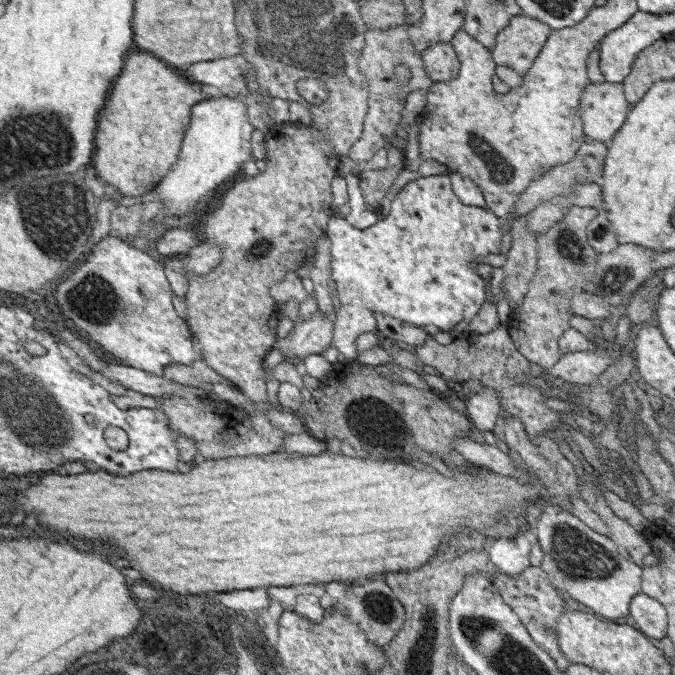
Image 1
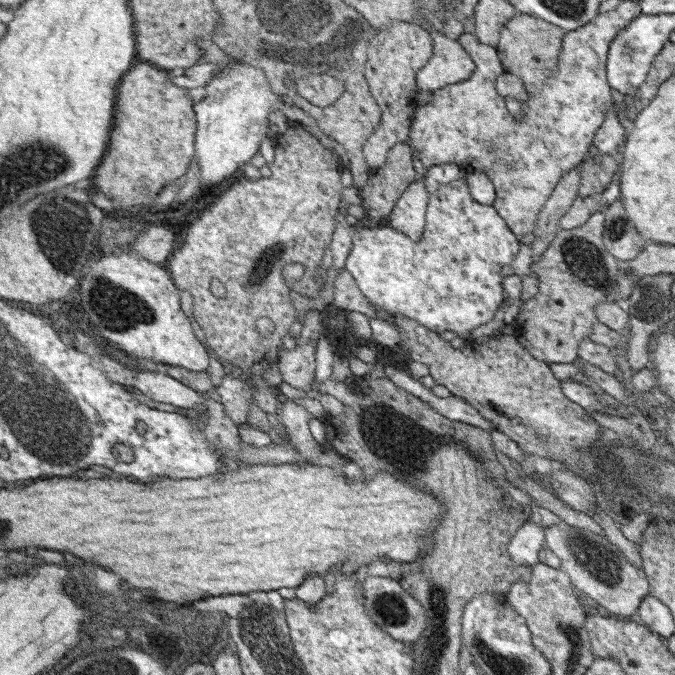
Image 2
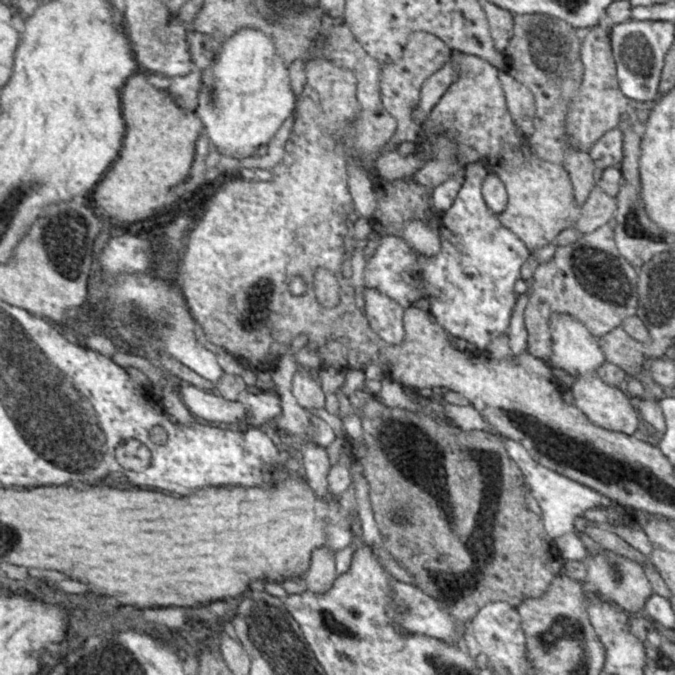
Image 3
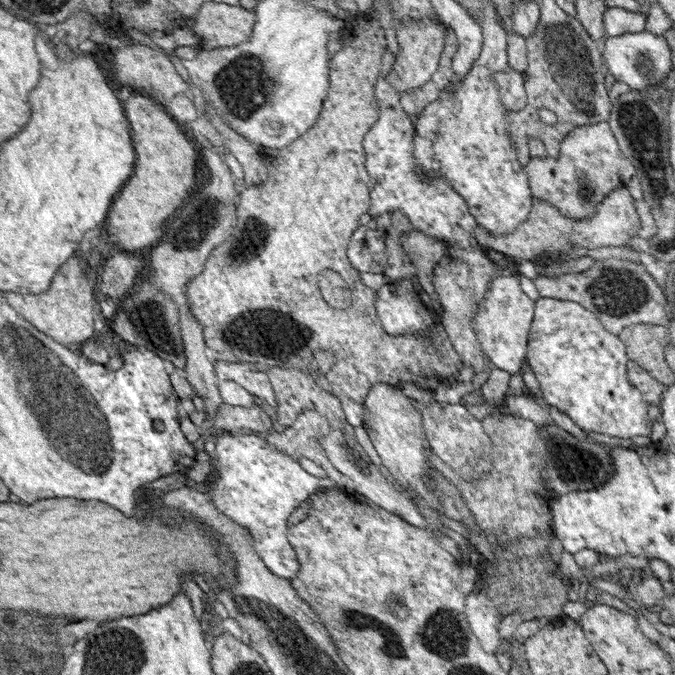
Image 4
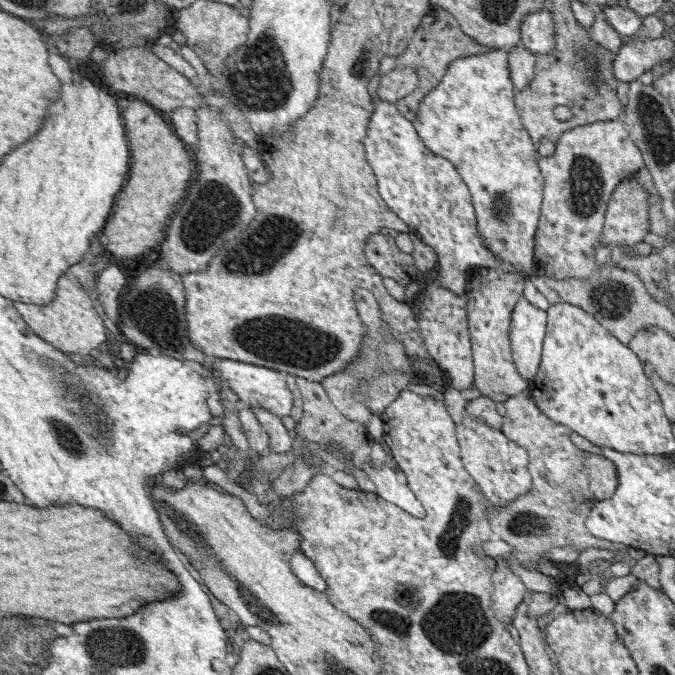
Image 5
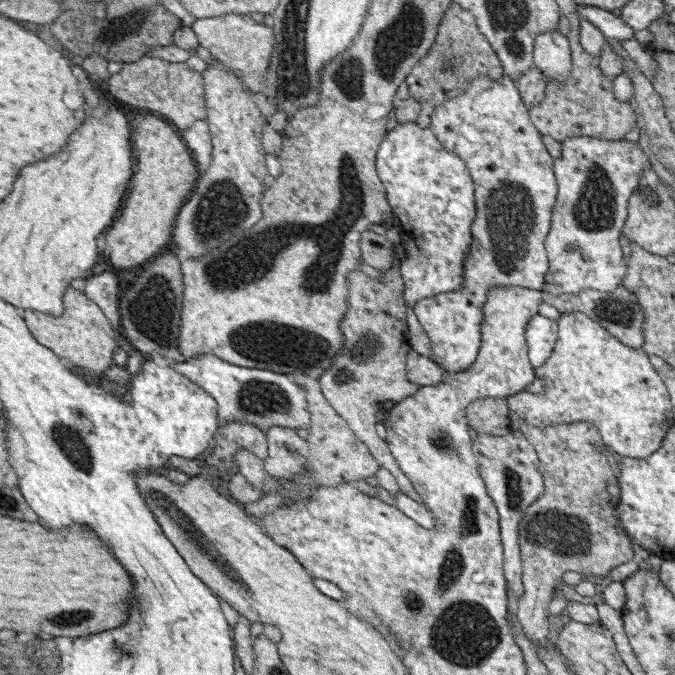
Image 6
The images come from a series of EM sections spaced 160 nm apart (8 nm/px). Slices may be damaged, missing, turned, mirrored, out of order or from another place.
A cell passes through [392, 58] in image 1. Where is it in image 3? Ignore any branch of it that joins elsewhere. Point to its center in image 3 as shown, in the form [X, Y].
[424, 53]

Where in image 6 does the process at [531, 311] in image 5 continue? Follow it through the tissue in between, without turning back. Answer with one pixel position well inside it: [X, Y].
[541, 335]

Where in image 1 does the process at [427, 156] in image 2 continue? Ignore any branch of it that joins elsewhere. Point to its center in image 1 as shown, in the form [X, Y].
[503, 142]

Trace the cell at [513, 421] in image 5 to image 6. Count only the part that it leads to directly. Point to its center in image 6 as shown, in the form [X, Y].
[575, 525]

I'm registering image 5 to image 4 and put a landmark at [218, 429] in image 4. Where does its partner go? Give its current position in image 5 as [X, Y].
[231, 434]

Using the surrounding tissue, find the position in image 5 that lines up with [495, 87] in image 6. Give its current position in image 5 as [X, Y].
[490, 84]

